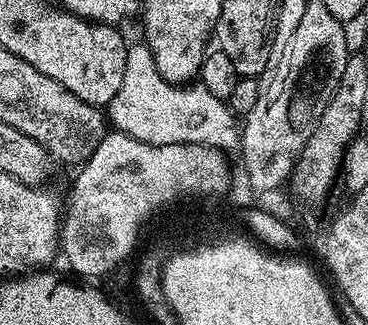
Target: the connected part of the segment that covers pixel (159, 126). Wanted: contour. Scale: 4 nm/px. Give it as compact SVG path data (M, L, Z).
M144 43L131 44L128 48L124 79L120 91L110 101L108 117L117 132L132 135L140 143L211 145L214 149L230 151L240 141L240 125L229 104L216 99L200 83L174 85L166 81L156 69L152 51Z

